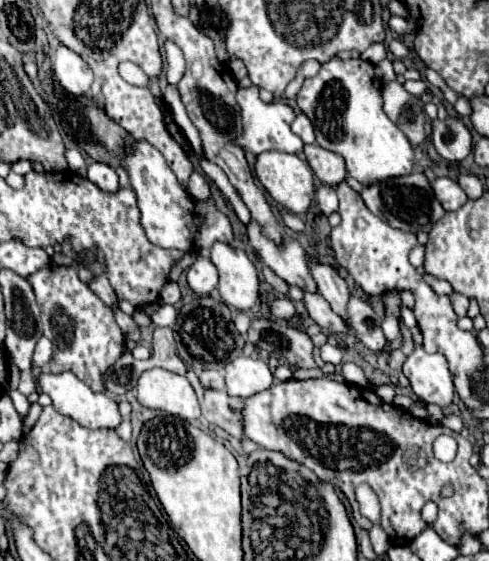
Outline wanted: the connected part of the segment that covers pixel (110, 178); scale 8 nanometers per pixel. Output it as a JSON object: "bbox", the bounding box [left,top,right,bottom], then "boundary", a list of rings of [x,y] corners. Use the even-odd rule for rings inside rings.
{"bbox":[87,163,119,193],"boundary":[[[93,163],[93,165],[89,165],[89,175],[87,175],[87,179],[93,181],[99,189],[103,189],[103,191],[107,191],[107,193],[119,191],[117,173],[115,173],[115,169],[111,169],[111,167],[105,165],[105,163]]]}

